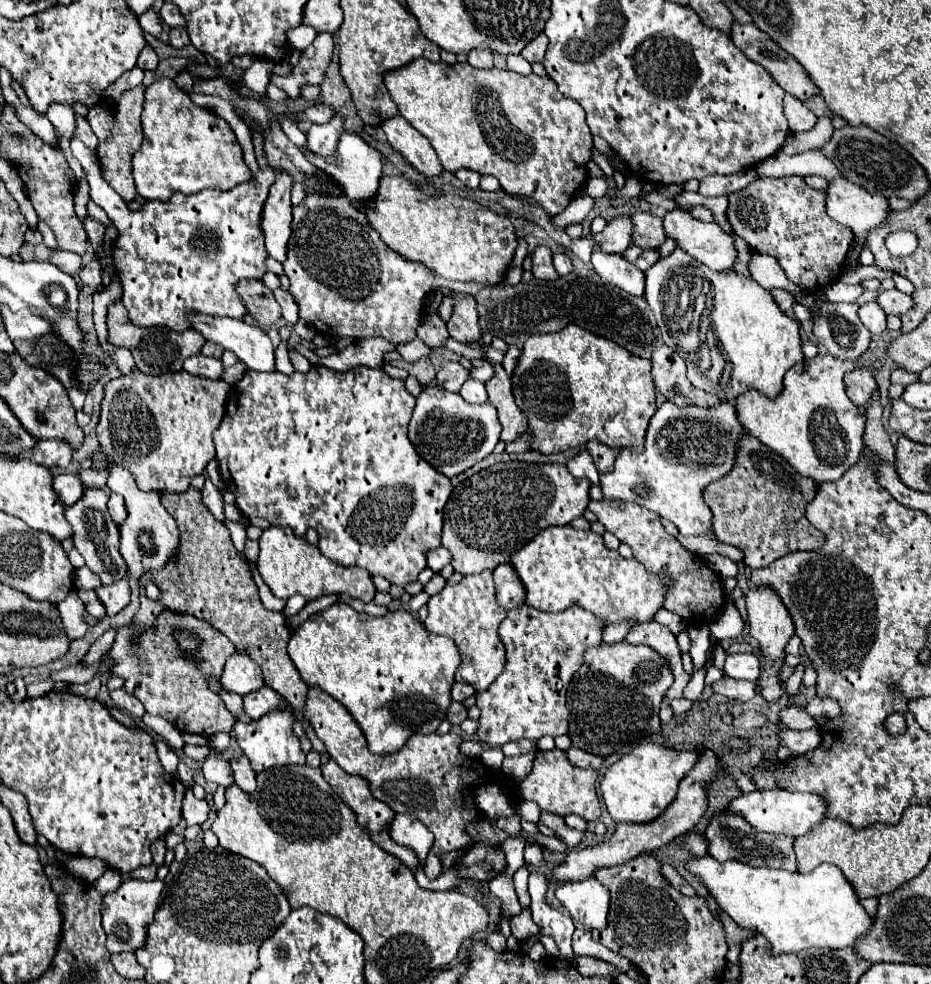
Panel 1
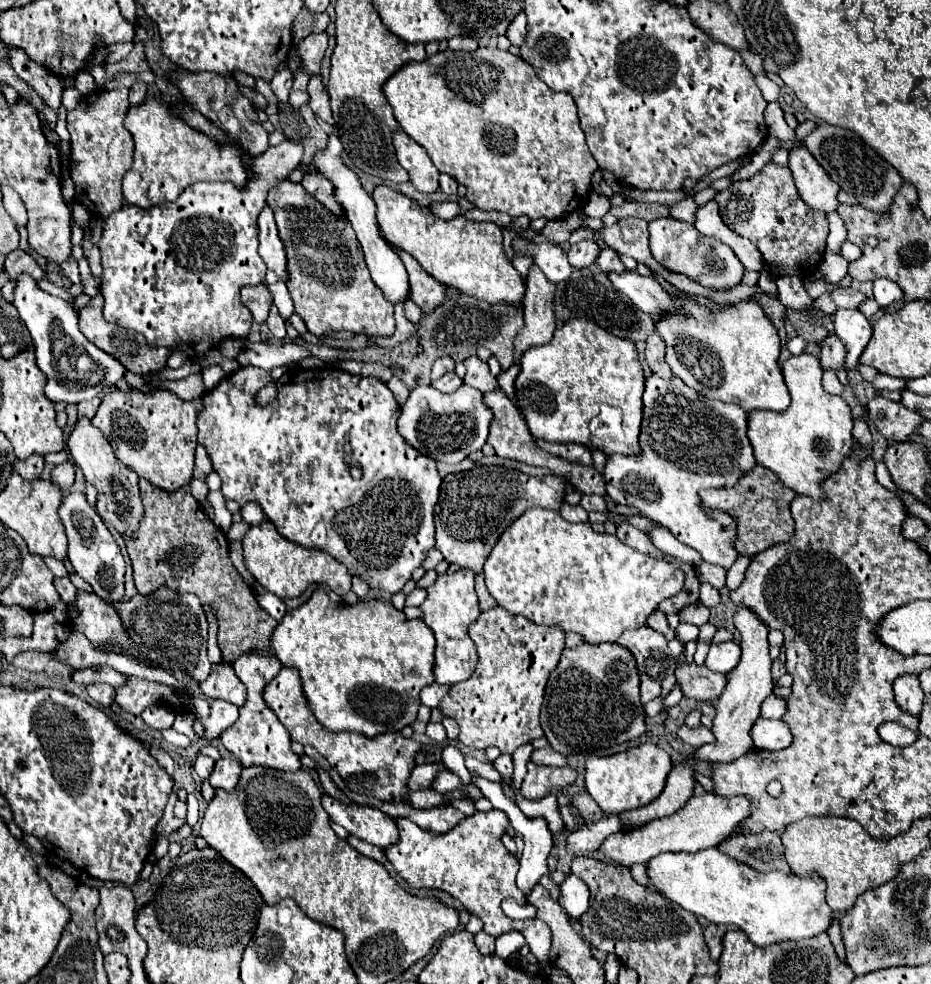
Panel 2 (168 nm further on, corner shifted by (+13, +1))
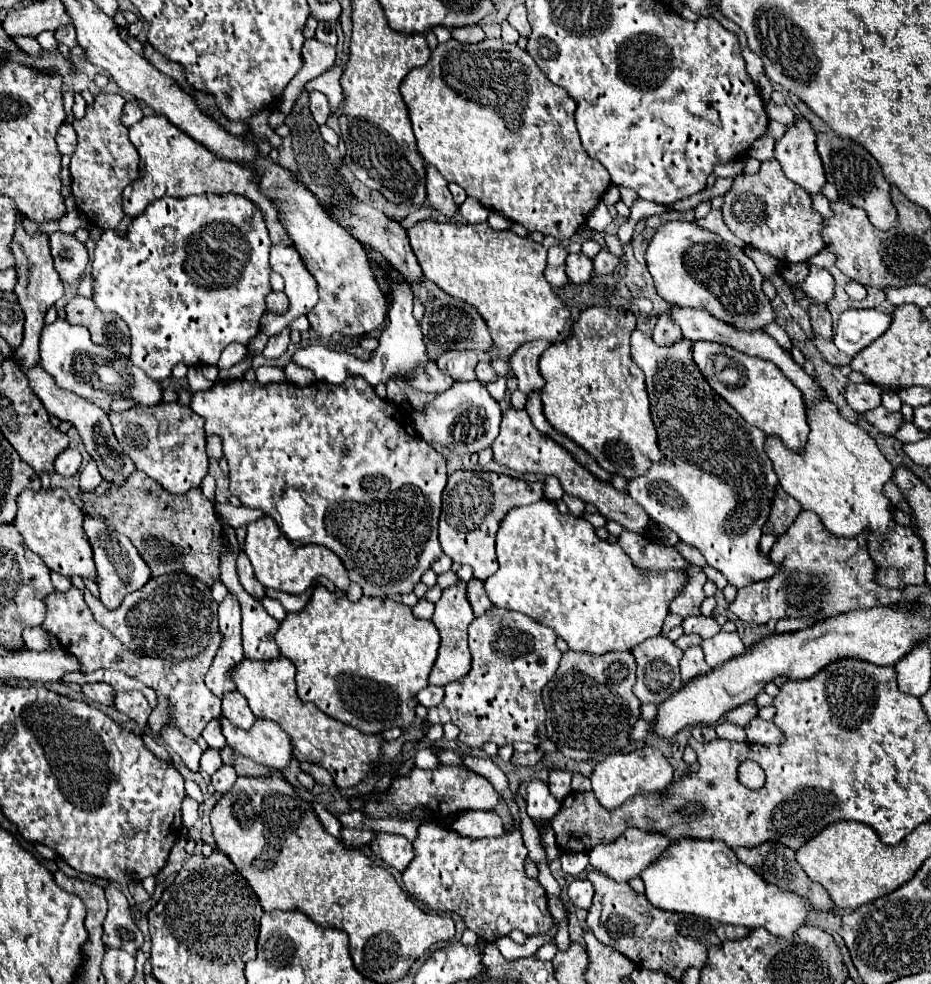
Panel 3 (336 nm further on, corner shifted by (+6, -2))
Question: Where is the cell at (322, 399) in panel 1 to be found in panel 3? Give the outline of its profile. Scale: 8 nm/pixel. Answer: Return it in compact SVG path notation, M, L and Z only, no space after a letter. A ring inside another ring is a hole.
M347 377L343 381L343 385L327 385L323 381L317 381L317 385L309 385L309 387L297 387L293 383L267 383L267 385L261 385L257 381L255 383L247 383L243 379L217 381L209 391L197 391L193 395L191 409L205 419L207 435L215 433L215 435L219 435L223 439L223 453L225 453L225 457L229 461L231 493L237 495L245 507L261 509L261 511L265 511L265 515L273 517L276 523L281 525L280 515L275 509L277 499L291 485L301 489L303 499L317 513L317 545L325 545L327 549L331 549L343 561L343 565L345 565L345 569L349 573L349 579L355 581L363 589L363 595L369 595L369 597L391 597L391 595L397 595L397 593L399 595L411 593L413 587L421 581L421 575L443 553L441 545L439 545L439 539L437 539L437 521L439 521L439 511L441 511L441 495L443 495L445 485L447 485L445 459L429 443L425 443L421 437L417 437L413 421L411 421L409 413L403 407L393 405L387 399L379 399L375 395L373 387L367 381L363 381L361 377ZM329 509L331 509L331 531L325 529L325 521L327 521Z

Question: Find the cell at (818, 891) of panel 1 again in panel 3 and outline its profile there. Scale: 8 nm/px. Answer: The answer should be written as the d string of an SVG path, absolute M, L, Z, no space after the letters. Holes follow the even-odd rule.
M677 839L675 841L675 845L671 847L671 849L667 849L667 853L663 853L657 861L653 861L647 869L643 869L643 873L641 873L641 879L643 879L643 883L645 883L645 897L647 897L647 901L653 905L653 907L657 907L657 909L663 909L663 911L673 911L673 913L691 913L691 915L699 915L699 917L705 917L705 919L715 919L715 921L719 921L719 923L731 923L731 925L743 925L743 927L749 927L749 929L757 929L757 927L765 927L771 935L777 935L777 937L787 937L787 939L791 939L793 937L793 933L795 933L795 929L799 929L801 925L803 925L803 921L805 921L805 917L807 917L807 913L811 911L811 905L805 901L805 899L801 899L801 897L797 897L795 893L787 893L787 891L781 891L781 889L777 889L775 885L769 885L767 881L763 881L751 867L747 867L747 865L743 865L737 857L735 857L735 851L731 851L723 841L719 841L719 839Z

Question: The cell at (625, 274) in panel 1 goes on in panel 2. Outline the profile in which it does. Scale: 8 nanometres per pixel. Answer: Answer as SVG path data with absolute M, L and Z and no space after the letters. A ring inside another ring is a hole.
M608 272L608 278L620 292L624 292L640 310L652 318L660 318L664 312L678 310L678 306L672 304L670 294L660 286L658 280L654 280L654 276L646 278L636 272Z

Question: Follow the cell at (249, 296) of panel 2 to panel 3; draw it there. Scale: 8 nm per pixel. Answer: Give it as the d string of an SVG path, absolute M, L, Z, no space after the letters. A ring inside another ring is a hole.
M273 291L273 293L267 295L267 311L283 315L283 313L287 313L287 309L289 309L289 301L287 301L285 293L275 293Z

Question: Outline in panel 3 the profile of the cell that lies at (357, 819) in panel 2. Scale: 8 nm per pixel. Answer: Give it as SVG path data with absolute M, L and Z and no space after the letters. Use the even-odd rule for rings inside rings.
M379 833L375 841L371 843L371 851L375 857L379 857L385 865L397 869L403 873L407 865L413 859L413 847L411 843L401 837L401 835L391 835L391 833Z

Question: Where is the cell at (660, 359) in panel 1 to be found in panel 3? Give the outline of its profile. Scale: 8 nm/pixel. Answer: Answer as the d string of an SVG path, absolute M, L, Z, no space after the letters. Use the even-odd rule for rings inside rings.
M669 309L663 311L663 313L659 315L659 319L657 319L655 329L653 329L653 339L655 339L655 343L659 343L659 345L671 345L671 343L679 341L679 337L683 337L679 325L675 325L675 323L671 321Z

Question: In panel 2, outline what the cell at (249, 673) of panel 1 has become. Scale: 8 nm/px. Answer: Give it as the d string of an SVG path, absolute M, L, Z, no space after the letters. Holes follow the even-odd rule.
M214 664L210 670L210 676L200 684L202 694L208 698L222 698L228 700L236 706L242 706L246 700L246 688L236 678L236 672L232 670L230 664Z

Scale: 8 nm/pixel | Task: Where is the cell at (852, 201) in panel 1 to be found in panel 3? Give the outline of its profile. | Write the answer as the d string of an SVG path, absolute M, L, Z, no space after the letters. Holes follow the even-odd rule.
M795 117L795 121L791 125L787 125L787 131L783 133L783 137L775 141L773 157L781 163L781 169L789 181L801 185L807 193L821 193L821 189L825 185L823 163L821 163L821 157L815 147L815 131L805 117Z

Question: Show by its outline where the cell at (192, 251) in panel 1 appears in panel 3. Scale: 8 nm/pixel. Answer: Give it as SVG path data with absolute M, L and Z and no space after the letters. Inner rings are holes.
M191 195L183 199L173 199L173 197L163 197L159 201L153 201L145 213L135 217L125 235L117 235L117 231L105 231L101 235L101 241L97 241L97 247L93 251L93 263L91 263L91 275L93 275L93 301L101 311L115 311L121 315L121 319L127 323L129 333L131 333L131 361L141 367L149 377L153 379L167 379L171 375L171 369L177 363L193 365L193 367L203 367L203 365L217 365L221 351L229 343L243 343L247 345L261 327L261 317L267 311L265 307L265 297L271 293L271 283L269 283L269 233L263 221L263 213L245 197L241 195Z

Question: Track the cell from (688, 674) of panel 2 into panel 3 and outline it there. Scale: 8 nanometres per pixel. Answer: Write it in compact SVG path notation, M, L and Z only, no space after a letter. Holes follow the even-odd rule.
M697 645L689 647L687 651L683 651L683 657L681 657L679 665L681 665L681 677L683 677L683 681L691 681L691 679L695 679L699 675L705 675L707 669L711 671L711 667L703 659L701 647L697 647Z

